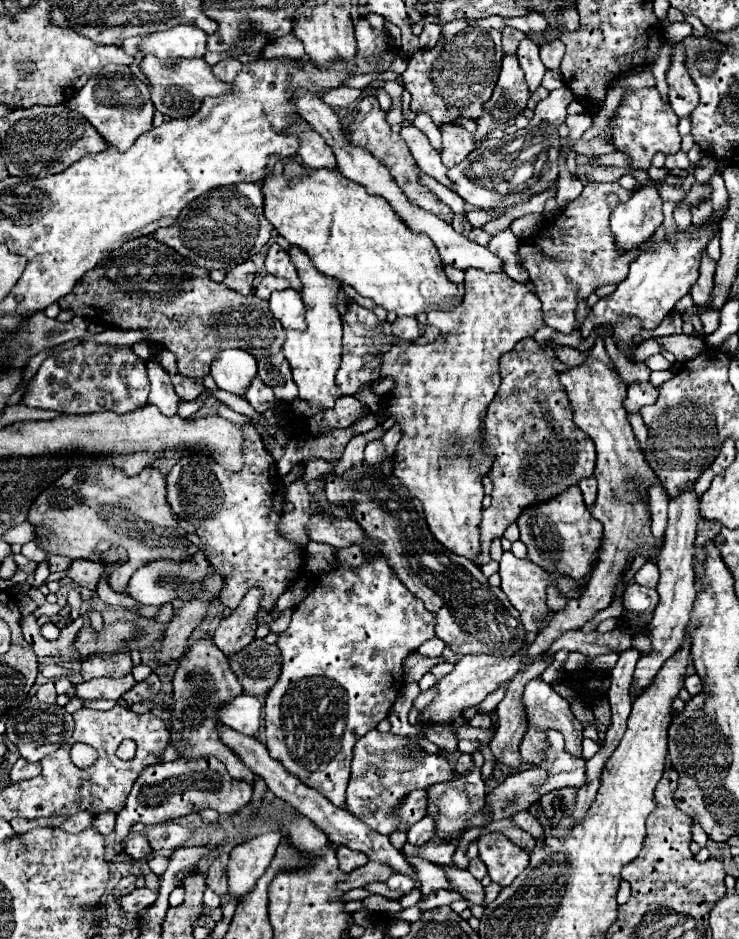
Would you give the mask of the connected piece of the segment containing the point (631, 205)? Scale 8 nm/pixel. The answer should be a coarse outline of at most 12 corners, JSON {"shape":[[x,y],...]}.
{"shape":[[656,184],[612,210],[618,248],[646,242],[662,220]]}

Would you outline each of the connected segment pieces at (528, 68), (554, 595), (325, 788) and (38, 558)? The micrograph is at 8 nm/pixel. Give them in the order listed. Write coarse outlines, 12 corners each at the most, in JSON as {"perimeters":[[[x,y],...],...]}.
{"perimeters":[[[522,40],[518,60],[526,74],[528,92],[544,78],[544,64],[536,44]],[[548,588],[548,606],[552,612],[560,612],[566,600]],[[378,546],[278,636],[266,748],[346,810],[434,616]],[[38,540],[22,546],[22,554],[32,562],[42,562],[48,554]]]}

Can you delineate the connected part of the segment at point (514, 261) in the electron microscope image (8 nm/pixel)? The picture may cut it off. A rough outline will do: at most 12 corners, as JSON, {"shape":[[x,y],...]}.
{"shape":[[512,230],[496,234],[488,250],[502,260],[504,272],[528,284],[518,260],[520,240]]}

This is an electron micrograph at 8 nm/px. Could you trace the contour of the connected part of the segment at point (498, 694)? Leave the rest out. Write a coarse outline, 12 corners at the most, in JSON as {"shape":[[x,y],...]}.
{"shape":[[506,684],[478,706],[480,712],[492,712],[504,698]]}

